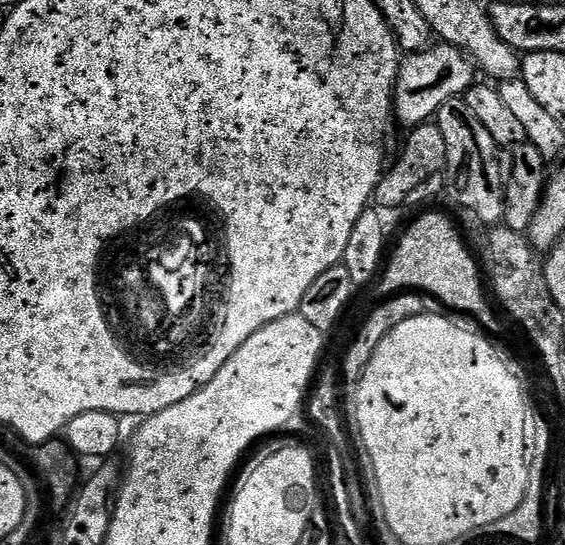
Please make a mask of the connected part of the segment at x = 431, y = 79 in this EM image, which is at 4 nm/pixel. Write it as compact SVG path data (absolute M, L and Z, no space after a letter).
M432 44L419 53L408 53L399 62L395 75L393 117L406 127L430 122L447 101L462 97L476 80L477 73L466 53L451 45Z

